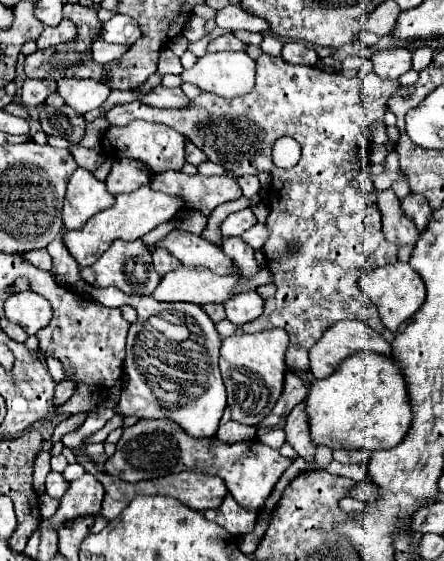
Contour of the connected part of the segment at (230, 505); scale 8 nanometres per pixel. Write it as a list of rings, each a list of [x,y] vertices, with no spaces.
[[[229,494],[225,496],[223,504],[217,510],[205,510],[203,514],[207,520],[221,524],[233,536],[241,536],[241,534],[251,532],[255,528],[255,522],[257,522],[257,512],[245,510]]]

